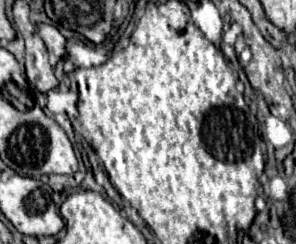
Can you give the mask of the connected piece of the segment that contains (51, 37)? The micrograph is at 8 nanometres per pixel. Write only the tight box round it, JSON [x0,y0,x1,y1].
[40,26,66,56]

